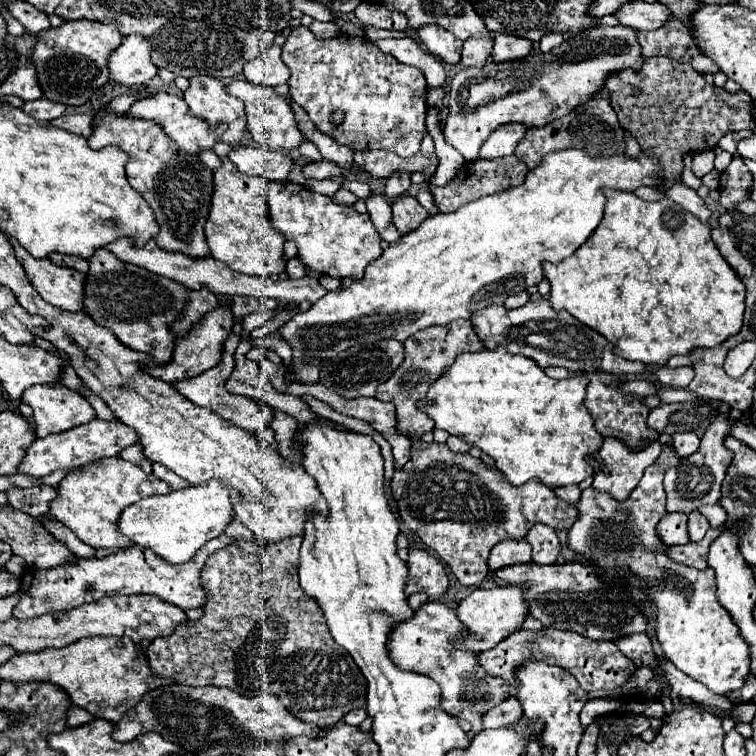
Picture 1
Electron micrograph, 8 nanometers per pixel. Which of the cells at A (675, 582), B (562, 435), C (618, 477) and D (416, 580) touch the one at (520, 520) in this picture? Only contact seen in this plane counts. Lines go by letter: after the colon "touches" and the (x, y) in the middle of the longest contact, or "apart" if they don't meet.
A: touches (577, 516)
B: touches (523, 483)
C: apart
D: touches (441, 560)

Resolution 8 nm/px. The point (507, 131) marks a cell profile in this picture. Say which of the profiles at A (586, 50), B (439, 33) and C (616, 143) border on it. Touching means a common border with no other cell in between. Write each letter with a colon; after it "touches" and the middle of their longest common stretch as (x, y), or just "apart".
A: touches (497, 128)
B: apart
C: touches (521, 141)

